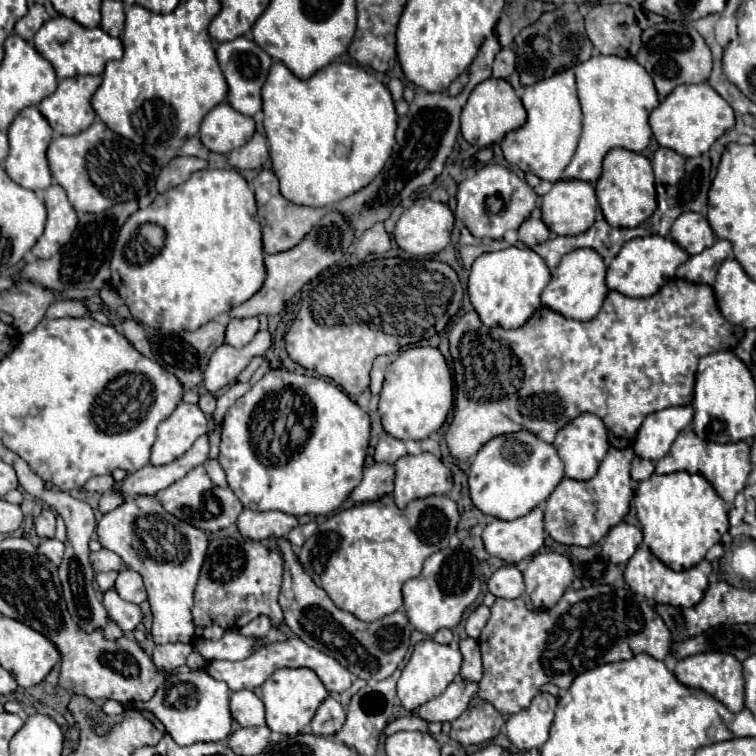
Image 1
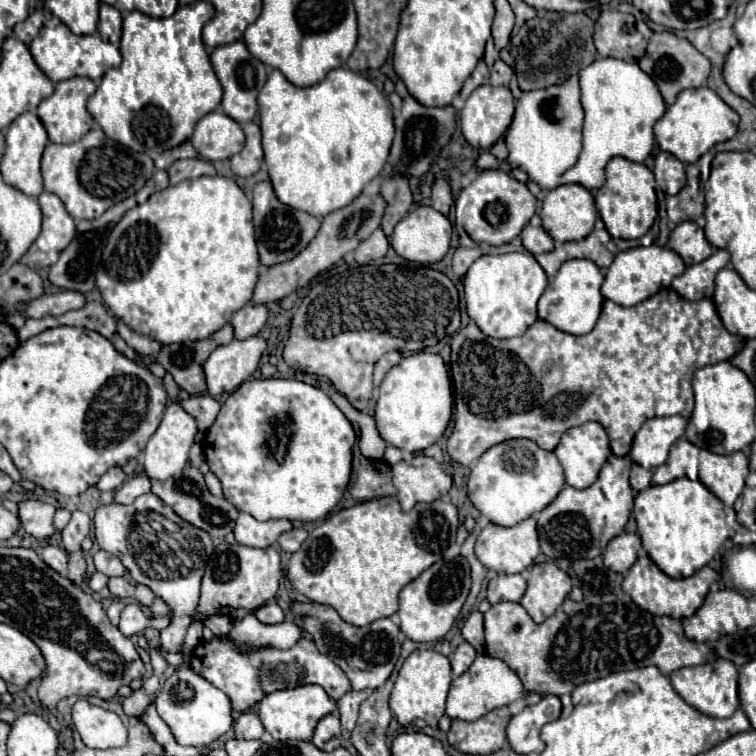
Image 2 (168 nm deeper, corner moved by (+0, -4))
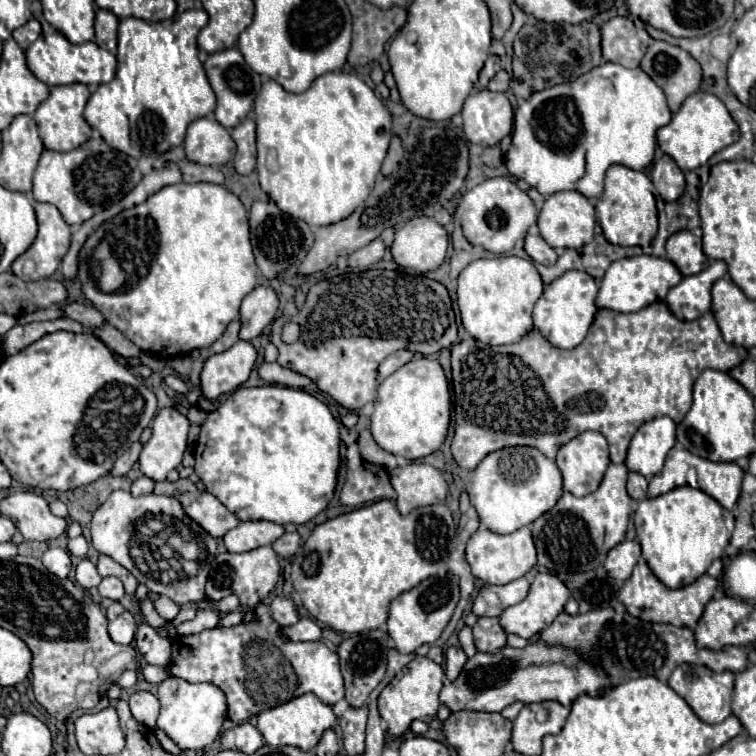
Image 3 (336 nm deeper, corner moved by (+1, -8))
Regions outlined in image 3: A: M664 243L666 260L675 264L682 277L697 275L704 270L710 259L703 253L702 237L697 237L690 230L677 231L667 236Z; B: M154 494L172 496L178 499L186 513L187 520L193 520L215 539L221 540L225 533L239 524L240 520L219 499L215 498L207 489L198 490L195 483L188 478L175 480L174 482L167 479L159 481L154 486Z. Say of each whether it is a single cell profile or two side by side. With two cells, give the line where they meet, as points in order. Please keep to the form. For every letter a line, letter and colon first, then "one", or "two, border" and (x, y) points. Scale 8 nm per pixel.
A: one
B: one

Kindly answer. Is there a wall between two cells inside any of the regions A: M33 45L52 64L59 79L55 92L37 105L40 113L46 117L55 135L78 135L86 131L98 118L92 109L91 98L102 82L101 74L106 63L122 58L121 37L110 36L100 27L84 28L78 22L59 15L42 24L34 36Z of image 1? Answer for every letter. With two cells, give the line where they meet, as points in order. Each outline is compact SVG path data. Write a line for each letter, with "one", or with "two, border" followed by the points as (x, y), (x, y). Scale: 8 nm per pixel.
A: two, border (100, 75), (76, 74), (59, 80)

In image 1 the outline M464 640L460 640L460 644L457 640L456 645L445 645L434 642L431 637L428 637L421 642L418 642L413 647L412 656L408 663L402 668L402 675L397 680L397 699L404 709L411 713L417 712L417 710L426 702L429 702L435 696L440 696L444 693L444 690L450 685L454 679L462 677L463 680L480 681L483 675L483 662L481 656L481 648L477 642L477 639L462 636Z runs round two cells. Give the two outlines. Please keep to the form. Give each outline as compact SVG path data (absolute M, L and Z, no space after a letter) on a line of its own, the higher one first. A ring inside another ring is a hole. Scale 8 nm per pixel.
M462 636L464 640L457 640L457 646L462 654L462 665L460 665L459 677L463 680L480 681L483 675L483 662L481 648L477 639Z
M428 637L415 644L413 648L410 660L402 668L402 675L397 680L398 703L411 713L417 712L420 706L435 696L443 694L450 682L459 678L460 665L462 665L462 654L456 645L438 644Z

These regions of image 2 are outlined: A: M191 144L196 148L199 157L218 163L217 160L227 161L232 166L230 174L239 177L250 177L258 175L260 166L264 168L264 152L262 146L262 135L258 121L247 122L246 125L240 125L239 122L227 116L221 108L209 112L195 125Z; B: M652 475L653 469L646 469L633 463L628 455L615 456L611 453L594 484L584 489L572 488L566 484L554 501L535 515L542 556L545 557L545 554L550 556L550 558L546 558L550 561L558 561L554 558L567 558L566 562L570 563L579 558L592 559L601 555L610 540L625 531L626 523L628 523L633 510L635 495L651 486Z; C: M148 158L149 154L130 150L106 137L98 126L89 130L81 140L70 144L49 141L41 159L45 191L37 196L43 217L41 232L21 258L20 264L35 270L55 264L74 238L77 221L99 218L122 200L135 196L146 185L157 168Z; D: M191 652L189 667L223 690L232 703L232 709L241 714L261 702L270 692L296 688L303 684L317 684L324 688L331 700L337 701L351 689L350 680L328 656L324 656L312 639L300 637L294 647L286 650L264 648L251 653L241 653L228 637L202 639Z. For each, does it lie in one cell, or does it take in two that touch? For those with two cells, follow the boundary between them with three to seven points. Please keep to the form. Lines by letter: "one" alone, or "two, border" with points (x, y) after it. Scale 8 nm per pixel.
A: two, border (243, 125), (242, 131), (245, 135), (245, 141), (242, 149), (234, 153), (227, 161)
B: two, border (632, 462), (628, 483), (636, 493)
C: two, border (45, 191), (51, 191), (76, 221)
D: one

